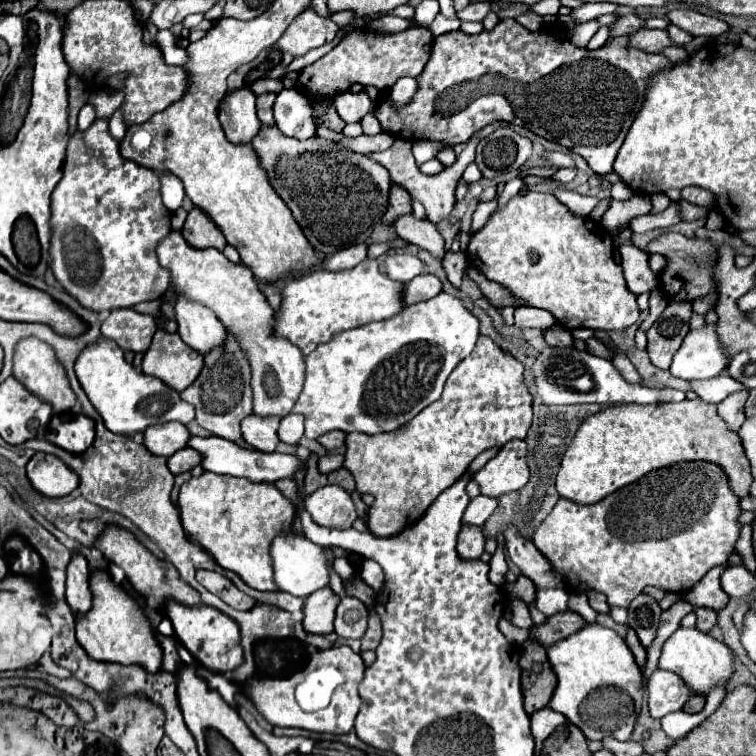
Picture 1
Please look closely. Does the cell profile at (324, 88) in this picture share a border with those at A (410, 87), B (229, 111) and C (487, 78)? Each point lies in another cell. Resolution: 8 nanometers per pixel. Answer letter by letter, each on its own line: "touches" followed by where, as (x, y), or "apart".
A: touches (401, 77)
B: apart
C: touches (428, 58)

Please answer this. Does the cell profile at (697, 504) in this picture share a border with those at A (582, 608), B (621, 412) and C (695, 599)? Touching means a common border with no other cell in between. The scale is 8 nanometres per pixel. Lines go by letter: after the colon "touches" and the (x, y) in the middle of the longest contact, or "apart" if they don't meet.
A: touches (578, 593)
B: touches (654, 470)
C: touches (702, 577)

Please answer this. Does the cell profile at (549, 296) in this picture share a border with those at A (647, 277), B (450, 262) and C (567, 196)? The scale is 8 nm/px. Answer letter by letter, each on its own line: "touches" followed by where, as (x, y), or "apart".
A: touches (625, 280)
B: touches (467, 257)
C: touches (568, 207)

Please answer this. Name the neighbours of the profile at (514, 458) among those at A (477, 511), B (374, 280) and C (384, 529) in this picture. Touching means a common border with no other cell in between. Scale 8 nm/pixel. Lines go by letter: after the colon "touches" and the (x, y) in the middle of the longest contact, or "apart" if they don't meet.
A: touches (488, 496)
B: apart
C: touches (512, 439)

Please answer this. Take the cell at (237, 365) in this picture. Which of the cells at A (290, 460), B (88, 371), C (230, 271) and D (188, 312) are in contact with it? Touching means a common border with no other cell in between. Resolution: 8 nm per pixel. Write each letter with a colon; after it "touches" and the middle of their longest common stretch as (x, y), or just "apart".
A: touches (224, 438)
B: touches (189, 403)
C: touches (249, 368)
D: touches (218, 347)

